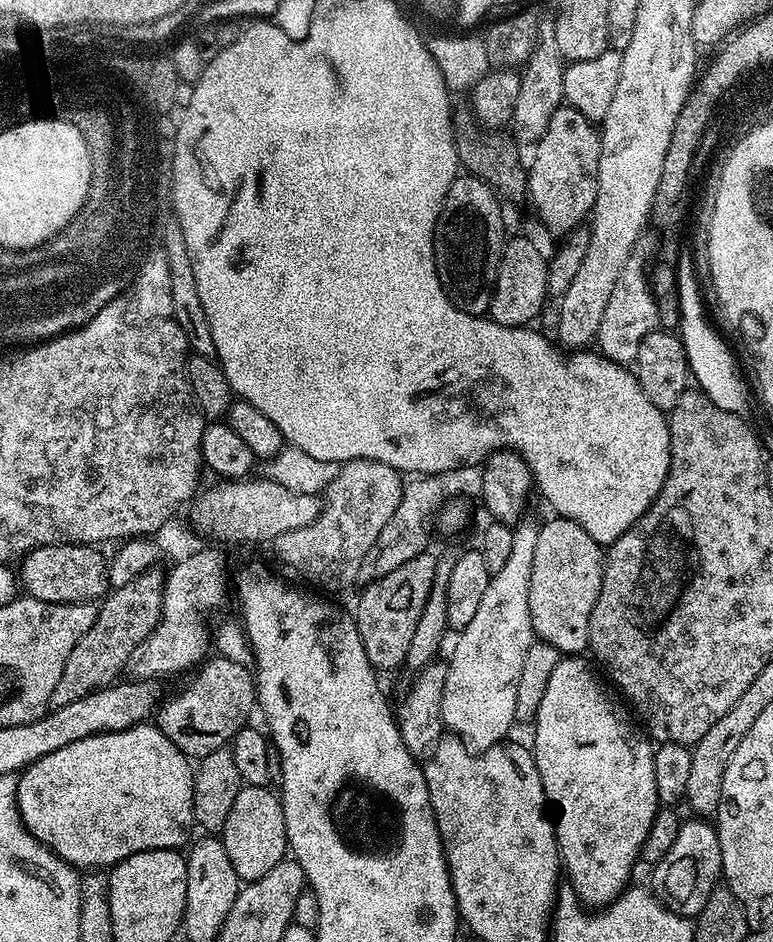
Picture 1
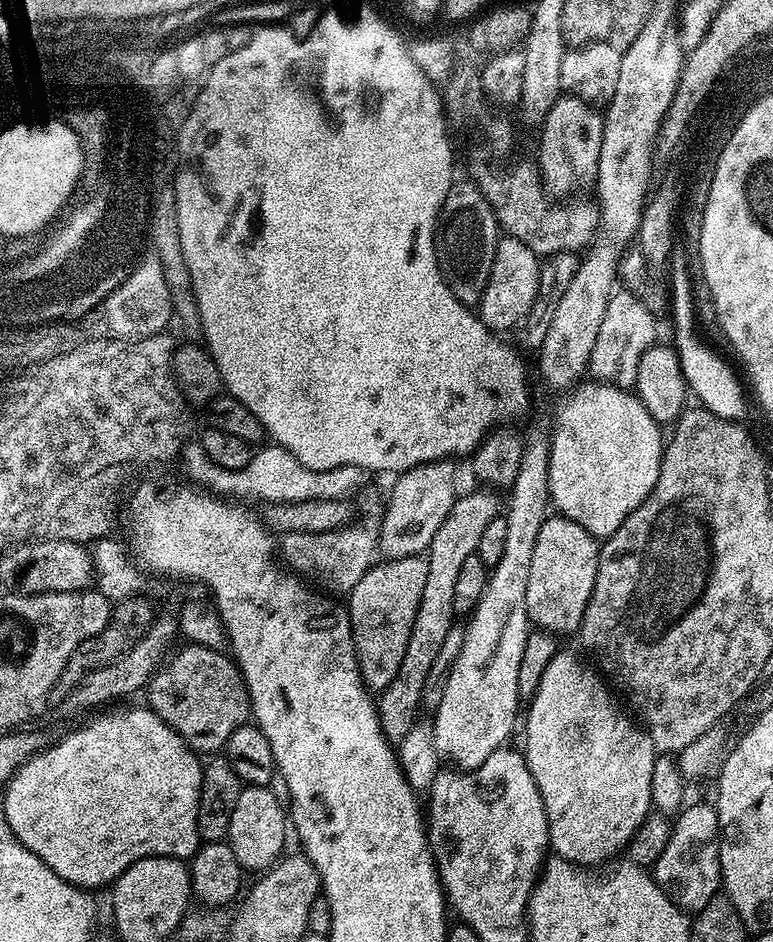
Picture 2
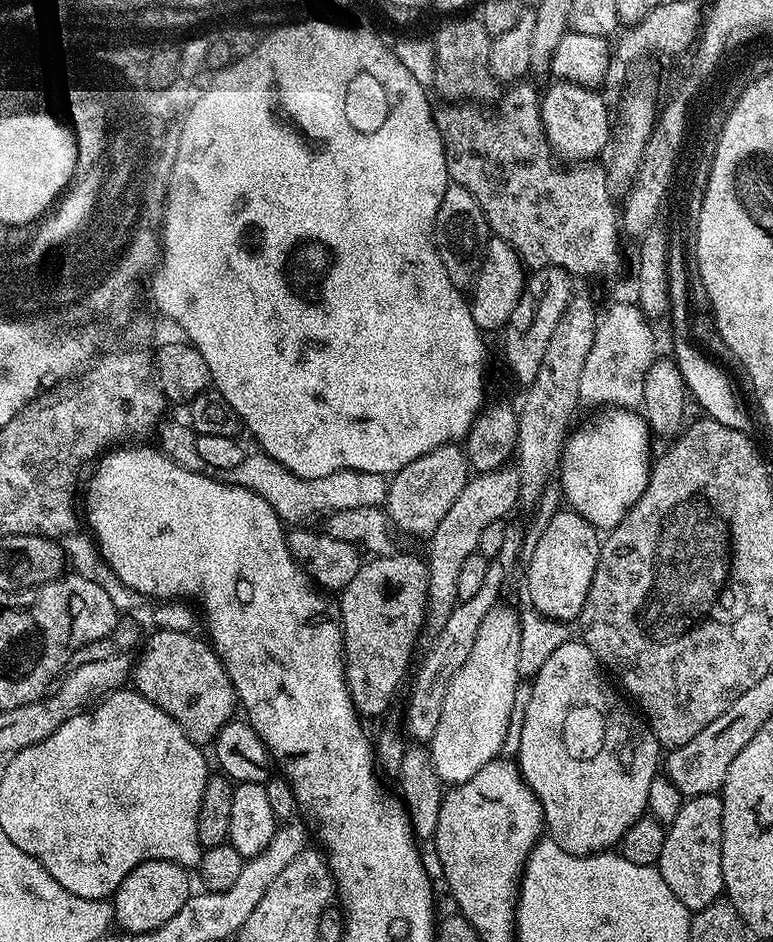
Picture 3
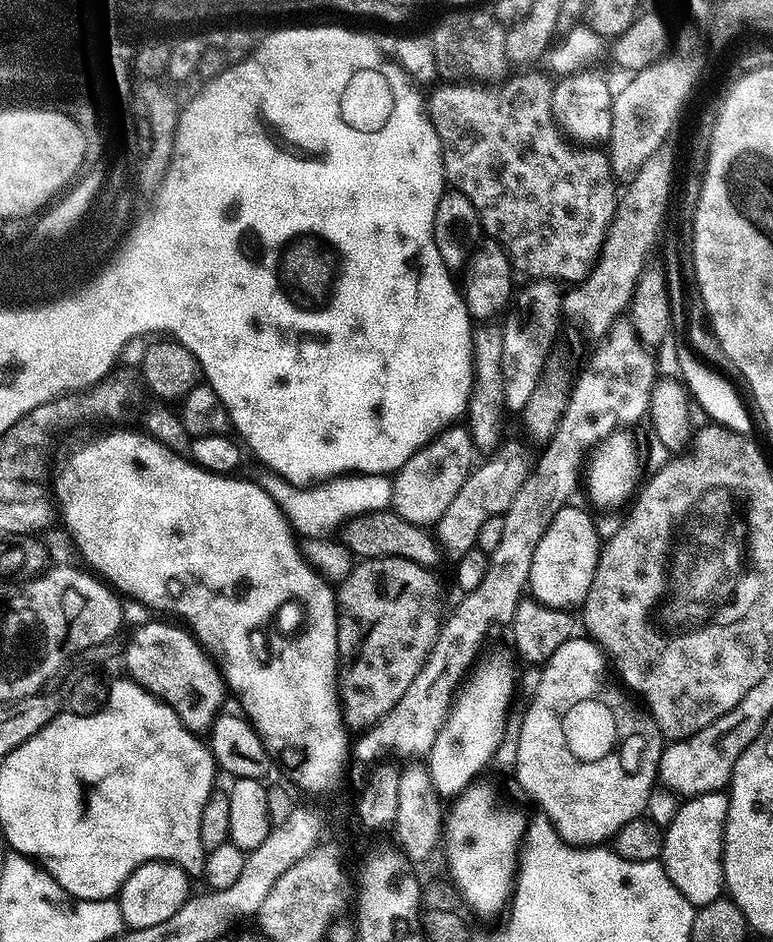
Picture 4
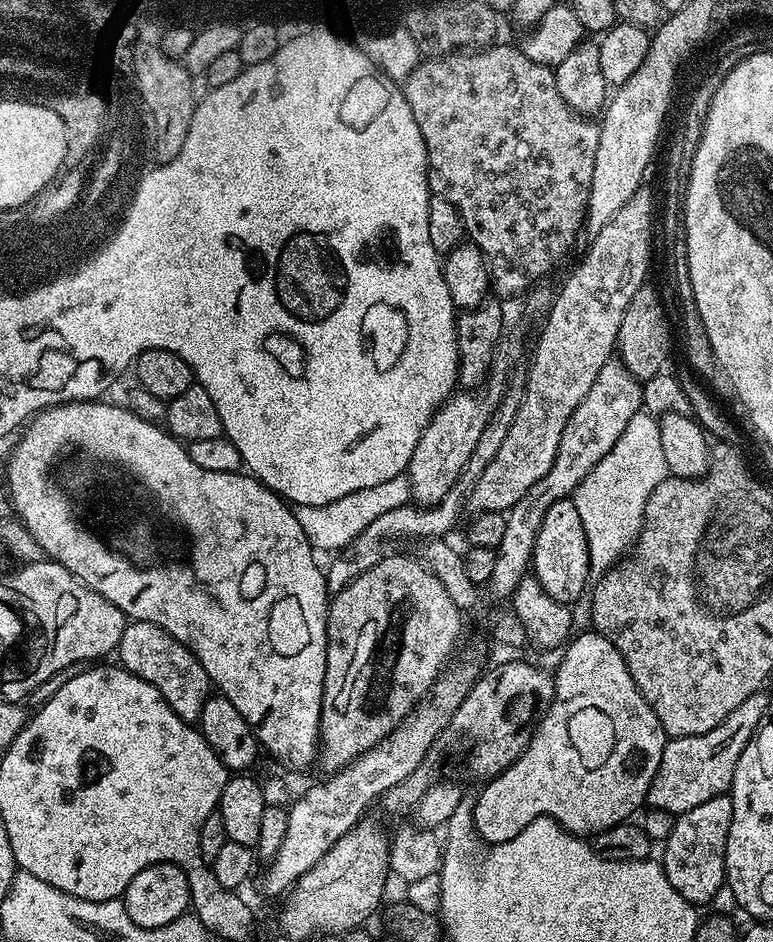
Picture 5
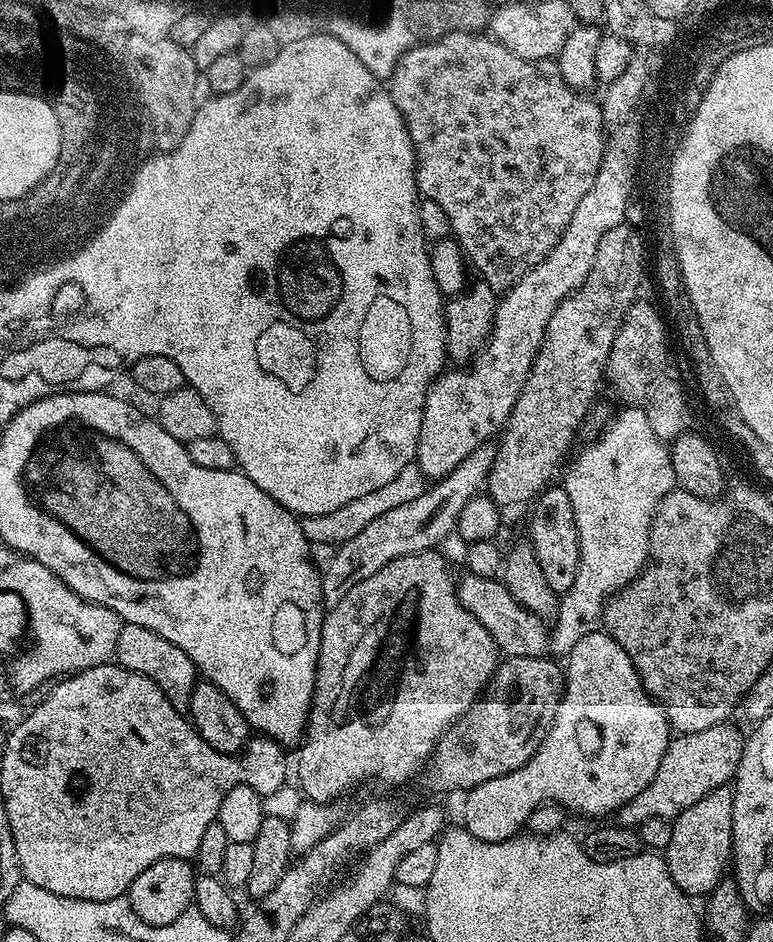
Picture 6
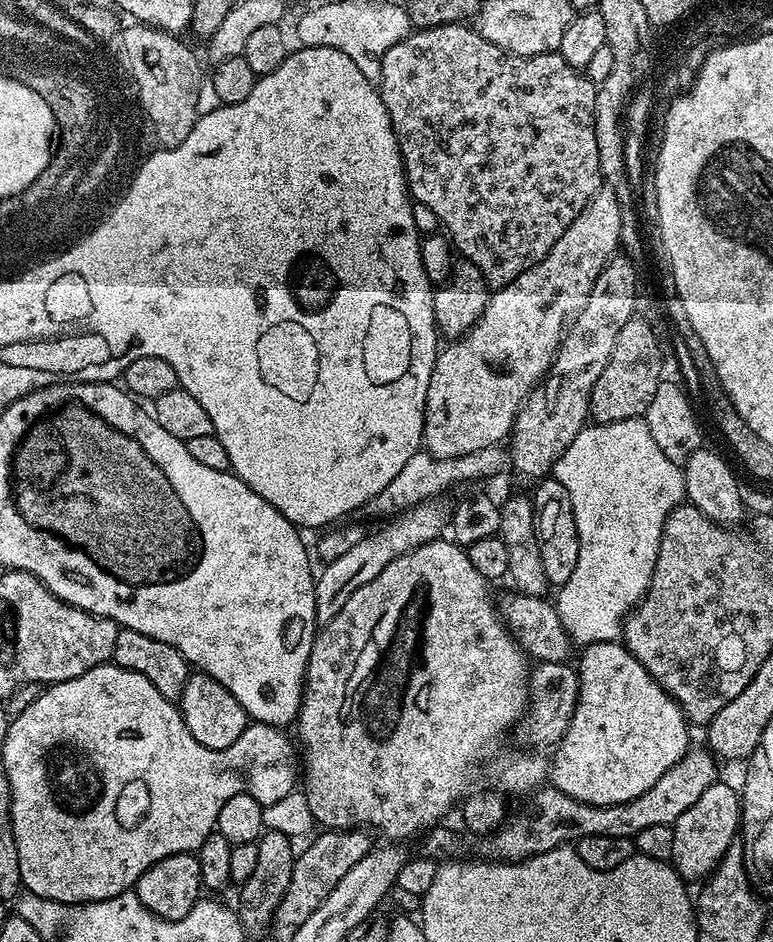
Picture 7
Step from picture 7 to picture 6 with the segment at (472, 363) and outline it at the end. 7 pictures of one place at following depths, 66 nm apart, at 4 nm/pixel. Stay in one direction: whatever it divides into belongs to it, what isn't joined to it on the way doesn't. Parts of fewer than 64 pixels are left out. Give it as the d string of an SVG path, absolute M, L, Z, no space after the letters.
M569 230L564 231L564 237L556 243L554 250L550 250L550 254L542 258L538 266L534 266L534 270L527 272L515 286L499 297L492 335L484 343L483 350L472 359L472 363L453 367L453 372L441 371L432 381L422 410L422 426L414 461L429 481L435 482L450 474L454 466L458 466L458 462L470 454L470 450L478 450L478 446L499 437L514 410L514 402L518 402L518 394L530 374L532 364L536 361L554 310L558 310L561 302L580 288L582 282L586 282L590 266L594 266L594 254L598 254L598 242L602 242L602 238L603 236L584 236L584 232L580 232L580 236L572 236Z

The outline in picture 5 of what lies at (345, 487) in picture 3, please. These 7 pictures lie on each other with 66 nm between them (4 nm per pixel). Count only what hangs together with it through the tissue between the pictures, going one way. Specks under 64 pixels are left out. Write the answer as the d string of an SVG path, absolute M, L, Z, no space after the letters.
M407 475L390 478L379 486L366 486L366 490L354 490L354 494L346 494L346 498L338 498L326 506L299 506L295 509L298 526L302 526L302 534L306 534L313 549L321 553L336 554L349 547L370 522L386 514L389 510L398 510L409 503L412 484Z

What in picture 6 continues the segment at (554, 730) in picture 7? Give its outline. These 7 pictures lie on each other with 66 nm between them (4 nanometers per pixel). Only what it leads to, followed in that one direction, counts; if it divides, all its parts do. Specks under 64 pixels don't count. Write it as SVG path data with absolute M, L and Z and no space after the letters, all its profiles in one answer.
M547 655L540 657L512 657L499 661L496 673L481 695L480 699L468 709L465 716L460 717L456 723L442 734L428 763L424 765L423 772L418 777L418 784L424 788L433 788L436 792L448 792L451 788L467 790L474 786L482 786L482 782L490 782L490 778L502 778L514 770L518 770L542 746L546 734L550 730L558 706L564 697L565 669L556 664L555 659Z

